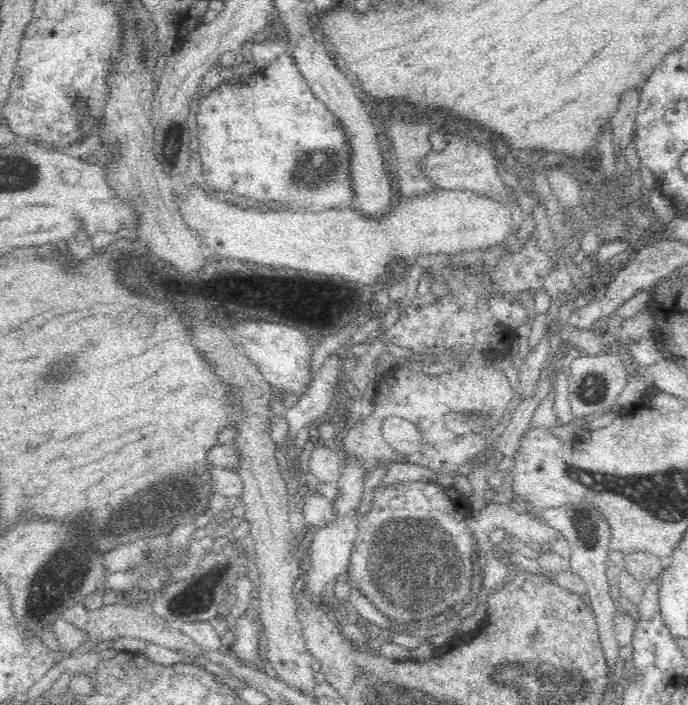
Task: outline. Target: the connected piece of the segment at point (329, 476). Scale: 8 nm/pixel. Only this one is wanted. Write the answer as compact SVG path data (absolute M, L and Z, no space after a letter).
M326 444L315 446L304 466L318 480L324 483L337 484L343 470L342 455L339 448Z

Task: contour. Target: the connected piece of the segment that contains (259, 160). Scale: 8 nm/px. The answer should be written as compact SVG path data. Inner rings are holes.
M281 54L266 70L257 70L257 74L266 76L254 76L254 80L234 86L222 83L211 89L202 100L202 108L198 108L198 148L202 148L202 176L206 186L262 202L298 202L308 208L334 208L346 200L352 202L350 146L344 138L346 134L330 110L312 96L293 58Z

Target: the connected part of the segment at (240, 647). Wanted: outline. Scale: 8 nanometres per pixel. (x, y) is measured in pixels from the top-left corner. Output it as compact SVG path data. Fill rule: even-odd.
M246 616L236 617L235 641L230 650L246 664L260 666L263 663L263 649L260 645L262 627L258 621Z

